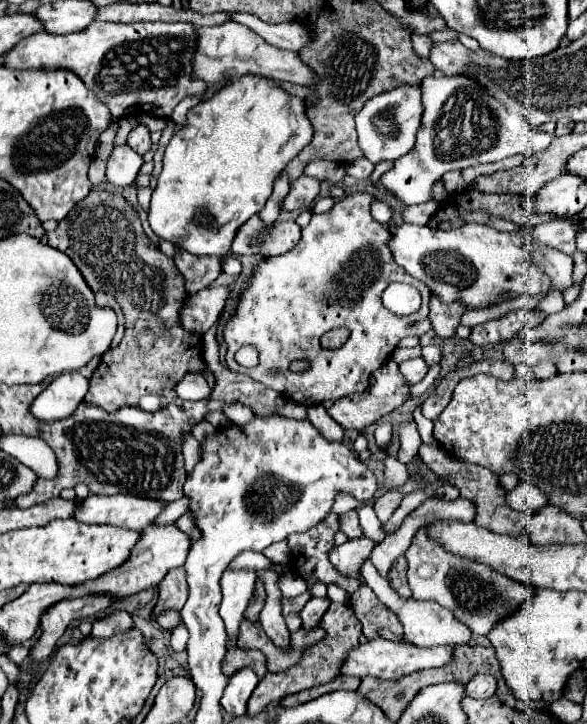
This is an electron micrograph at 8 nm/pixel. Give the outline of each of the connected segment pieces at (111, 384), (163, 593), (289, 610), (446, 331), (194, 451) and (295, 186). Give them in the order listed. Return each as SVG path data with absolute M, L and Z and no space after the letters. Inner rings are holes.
M91 189L91 193L85 199L81 199L67 213L67 217L63 221L59 221L59 227L55 231L47 233L49 245L67 253L73 259L73 263L79 267L81 275L85 277L87 285L93 291L111 293L119 301L121 311L125 313L125 337L121 339L121 345L117 349L105 353L105 357L101 359L99 367L95 369L95 373L89 381L91 383L89 393L85 395L85 401L89 405L97 405L109 413L115 413L117 409L127 407L127 405L135 407L139 397L151 395L151 393L163 397L163 405L169 405L169 401L177 399L175 387L187 373L203 375L203 371L207 369L207 365L203 361L201 335L195 331L185 331L185 327L181 325L181 309L187 301L185 279L181 277L181 273L177 273L177 267L171 257L161 253L145 235L137 235L137 231L141 229L141 223L137 217L129 219L129 209L133 209L133 207L123 197L113 195L109 191Z
M185 567L171 569L157 587L159 587L159 601L155 605L153 617L157 617L165 609L181 609L187 601Z
M303 593L303 595L293 597L293 599L283 599L283 617L285 617L287 627L291 631L297 631L301 627L301 615L299 613L309 599L311 599L309 593Z
M431 297L429 319L431 319L431 325L433 325L435 333L439 337L443 337L443 339L457 335L455 331L457 331L459 323L461 323L461 315L465 311L469 311L469 309L465 309L465 305L461 305L461 301L445 305L439 297Z
M191 435L185 437L183 441L183 457L185 457L185 471L187 475L193 471L193 467L197 465L197 461L201 459L201 447L199 447L199 441Z
M301 175L297 177L297 181L291 183L291 189L283 199L281 211L295 211L301 207L309 207L317 195L319 195L319 181L313 177Z

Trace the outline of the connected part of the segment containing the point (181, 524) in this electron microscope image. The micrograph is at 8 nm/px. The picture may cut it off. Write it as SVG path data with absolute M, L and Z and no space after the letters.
M191 511L185 513L183 517L179 517L175 523L177 523L177 527L179 527L181 531L189 533L191 541L197 541L197 539L199 539L199 529L197 529L197 525L195 525L195 517L193 517Z

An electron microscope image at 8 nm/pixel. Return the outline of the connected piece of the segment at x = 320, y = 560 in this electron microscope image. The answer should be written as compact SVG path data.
M331 511L329 517L321 521L321 525L315 525L305 533L289 535L287 543L291 549L291 565L293 571L297 571L307 581L323 581L323 583L333 581L341 585L347 593L353 593L359 581L339 577L327 559L327 553L333 547L333 535L337 531L339 531L337 513Z

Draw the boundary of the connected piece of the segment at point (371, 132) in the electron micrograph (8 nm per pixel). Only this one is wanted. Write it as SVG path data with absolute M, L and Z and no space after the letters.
M401 85L397 89L385 91L377 97L371 97L363 109L357 113L355 117L355 125L357 125L357 135L359 135L359 147L363 149L365 157L371 163L379 163L379 161L395 161L399 157L403 157L405 153L409 153L415 145L415 133L421 125L421 85Z

